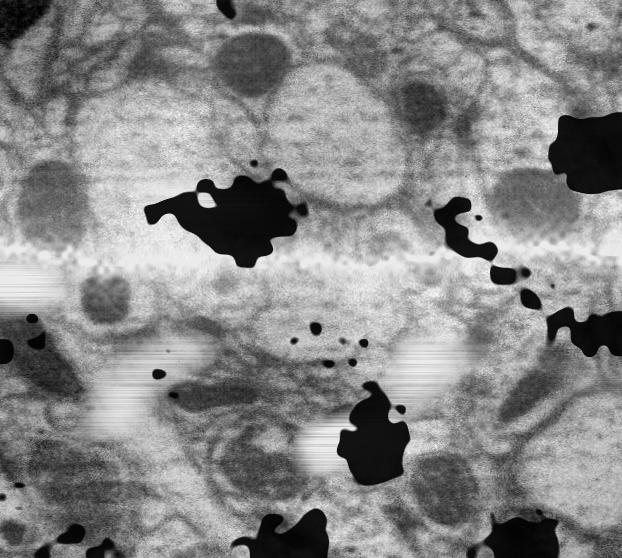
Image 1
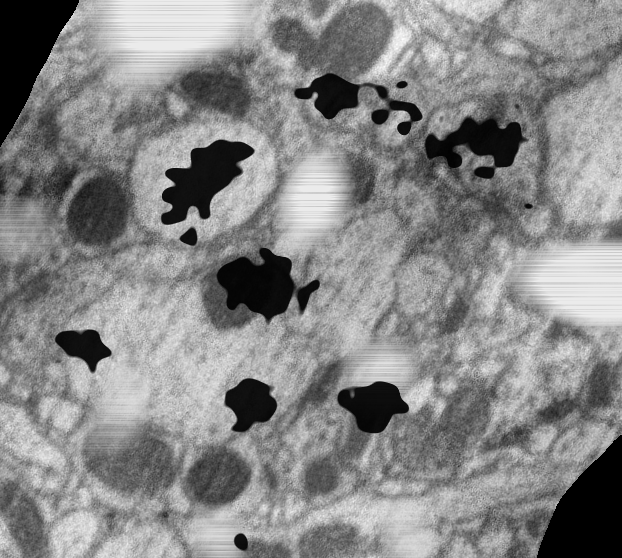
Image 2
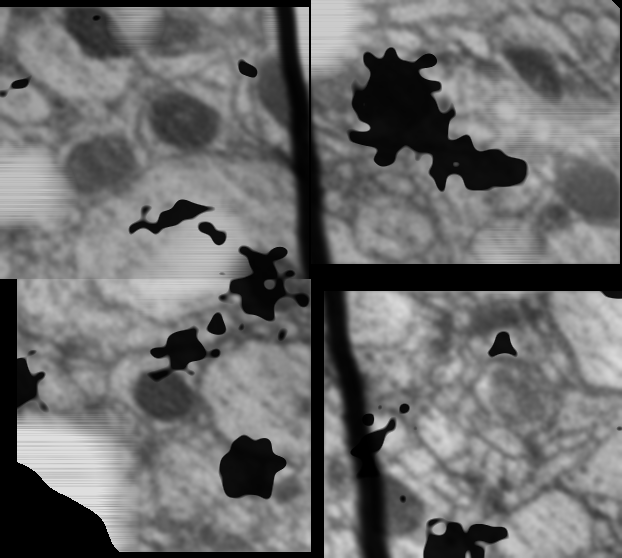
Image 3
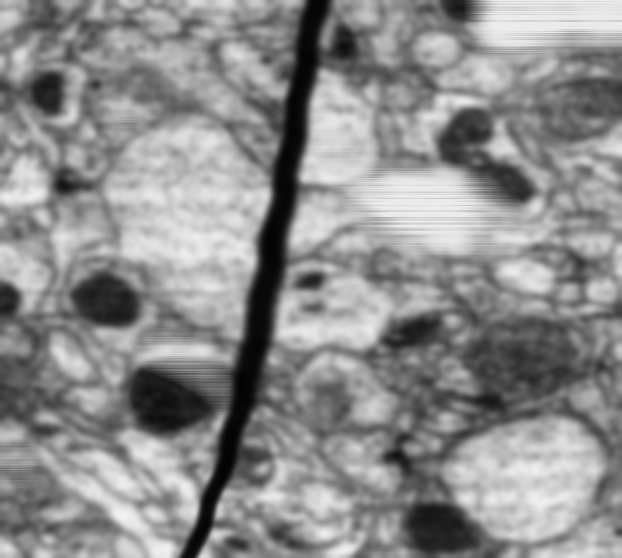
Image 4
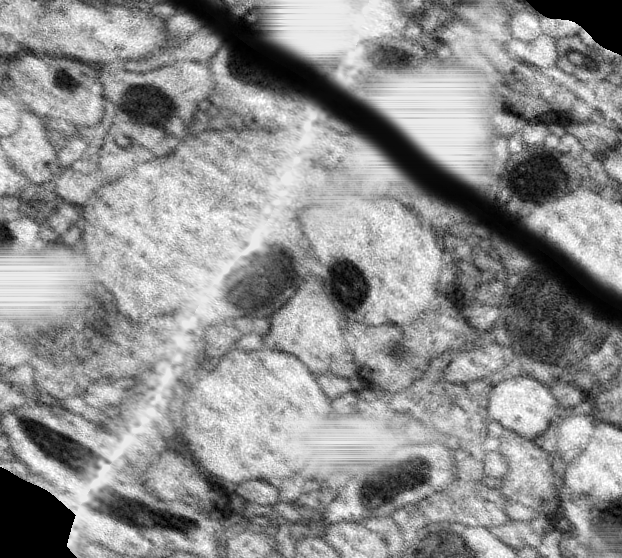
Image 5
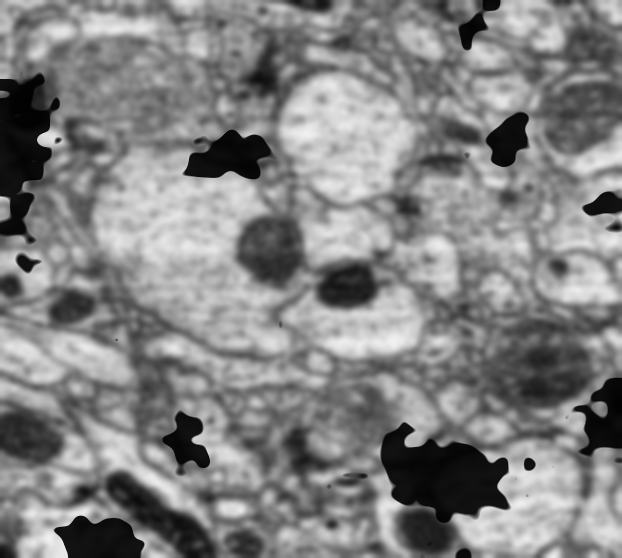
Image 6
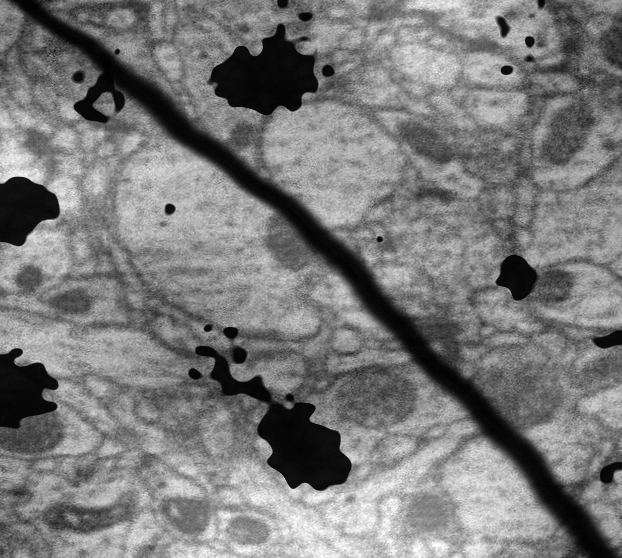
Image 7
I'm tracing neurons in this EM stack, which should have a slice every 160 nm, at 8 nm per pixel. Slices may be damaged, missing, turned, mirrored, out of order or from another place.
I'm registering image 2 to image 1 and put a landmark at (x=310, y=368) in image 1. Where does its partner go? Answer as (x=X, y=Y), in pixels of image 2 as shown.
(x=381, y=335)

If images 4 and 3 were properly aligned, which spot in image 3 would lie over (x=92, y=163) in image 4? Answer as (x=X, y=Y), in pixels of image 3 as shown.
(x=73, y=209)

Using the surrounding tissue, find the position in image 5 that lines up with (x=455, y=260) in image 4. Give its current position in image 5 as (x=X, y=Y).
(x=439, y=380)

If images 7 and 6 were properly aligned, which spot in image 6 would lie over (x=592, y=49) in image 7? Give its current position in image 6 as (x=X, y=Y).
(x=599, y=42)

